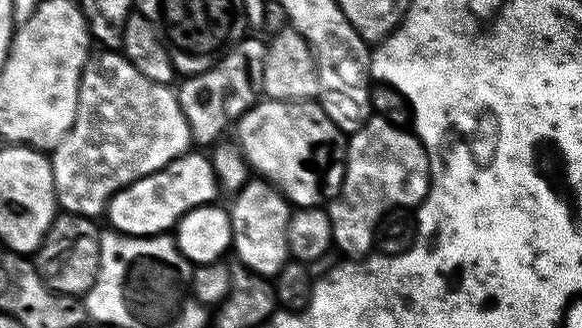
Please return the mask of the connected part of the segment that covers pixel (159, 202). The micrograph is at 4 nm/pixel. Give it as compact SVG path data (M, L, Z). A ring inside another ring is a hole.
M188 152L169 163L165 169L129 184L124 190L118 190L105 211L105 218L111 221L110 229L133 238L159 236L178 226L179 220L190 210L214 203L221 189L212 159L195 153Z

